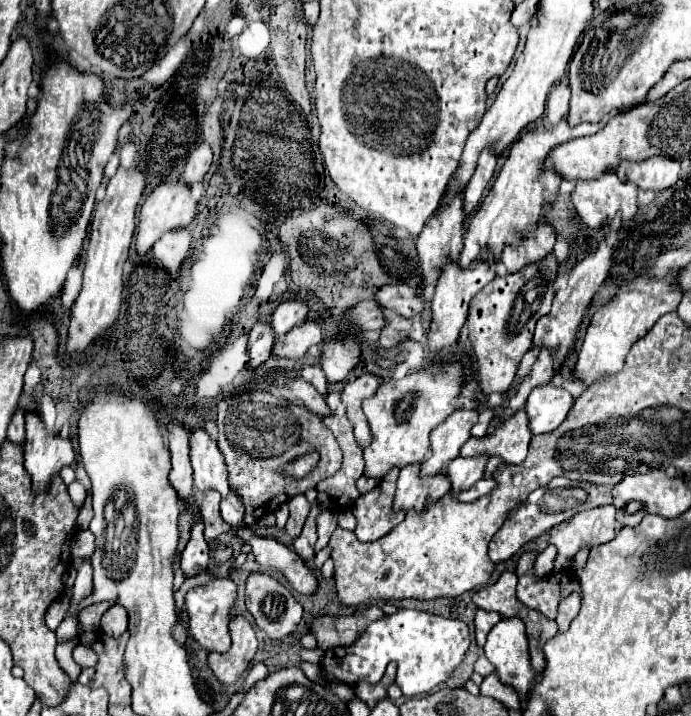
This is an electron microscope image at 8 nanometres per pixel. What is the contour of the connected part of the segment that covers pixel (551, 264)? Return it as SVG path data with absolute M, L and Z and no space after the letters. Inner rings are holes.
M549 254L545 262L531 264L517 274L495 276L495 280L489 282L471 300L467 330L469 330L473 360L477 362L479 388L485 396L505 394L513 384L521 356L531 346L537 320L549 314L551 310L551 302L555 296L555 288L553 288L555 276L557 276L557 262L555 256Z

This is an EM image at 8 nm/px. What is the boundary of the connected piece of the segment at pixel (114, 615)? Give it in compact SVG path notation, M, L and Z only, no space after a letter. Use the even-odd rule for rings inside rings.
M119 604L111 606L101 618L101 632L119 638L127 630L127 612Z

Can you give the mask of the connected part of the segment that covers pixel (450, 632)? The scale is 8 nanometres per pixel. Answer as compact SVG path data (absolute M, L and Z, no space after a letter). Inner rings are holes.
M399 610L383 620L373 622L361 638L349 648L327 650L323 656L323 670L329 680L355 684L359 680L379 682L387 662L397 662L397 684L404 696L427 694L443 684L453 670L465 660L471 646L471 632L467 622L457 618L443 618L421 610Z

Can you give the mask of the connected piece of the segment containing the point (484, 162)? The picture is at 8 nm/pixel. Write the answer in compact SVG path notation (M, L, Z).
M485 150L481 154L481 158L479 158L479 164L477 164L477 170L475 170L473 178L469 180L469 184L467 184L465 192L463 192L463 214L465 216L469 216L475 210L475 206L479 204L489 180L493 178L495 164L497 164L497 160L493 158L493 154Z

